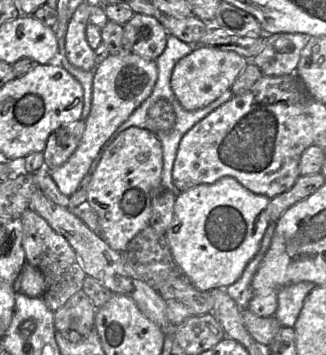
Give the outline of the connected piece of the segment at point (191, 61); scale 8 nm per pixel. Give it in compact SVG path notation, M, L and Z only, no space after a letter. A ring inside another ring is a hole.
M197 47L176 63L171 75L171 89L183 109L187 111L201 109L230 90L248 62L248 59L234 51Z

